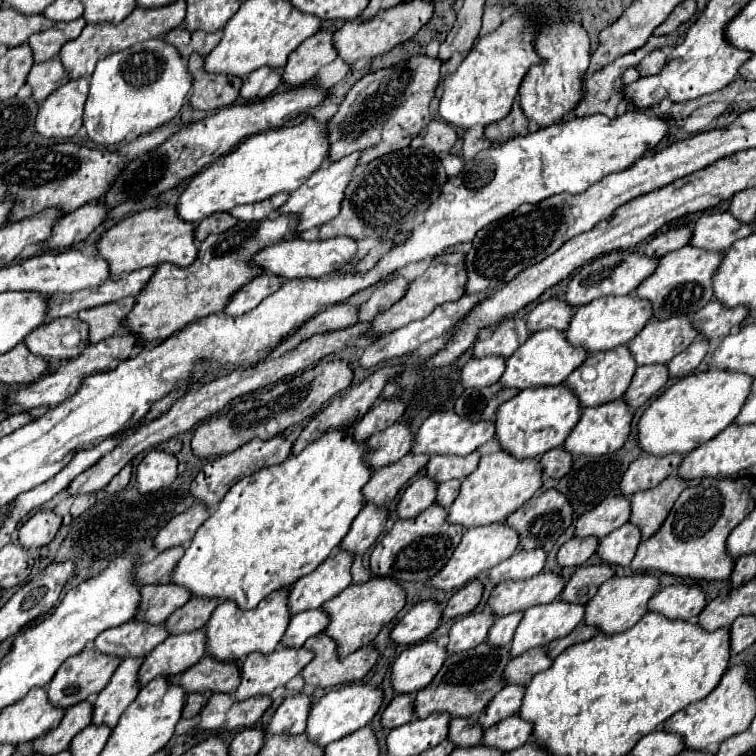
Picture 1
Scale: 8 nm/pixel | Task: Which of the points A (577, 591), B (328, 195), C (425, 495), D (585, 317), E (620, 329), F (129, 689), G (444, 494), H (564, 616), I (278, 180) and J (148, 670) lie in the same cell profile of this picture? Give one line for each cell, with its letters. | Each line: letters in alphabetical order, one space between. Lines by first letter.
A
B
C
D E
F
G
H
I
J

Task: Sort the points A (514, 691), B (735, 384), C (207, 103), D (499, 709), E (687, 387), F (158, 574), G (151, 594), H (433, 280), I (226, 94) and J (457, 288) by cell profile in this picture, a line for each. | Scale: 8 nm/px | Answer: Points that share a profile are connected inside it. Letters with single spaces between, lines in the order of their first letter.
A D
B E
C I
F
G
H J

